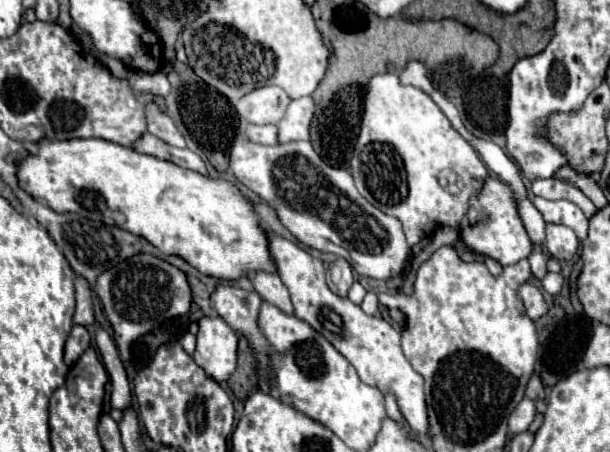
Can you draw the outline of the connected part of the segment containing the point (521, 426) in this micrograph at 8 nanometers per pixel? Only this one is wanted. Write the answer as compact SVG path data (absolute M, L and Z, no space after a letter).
M524 398L518 406L516 406L516 410L512 412L512 416L510 416L510 422L508 422L508 426L510 426L510 432L512 434L518 434L518 432L524 432L530 424L532 424L532 420L534 420L534 414L536 414L536 406L534 406L534 400L530 400L530 398Z

